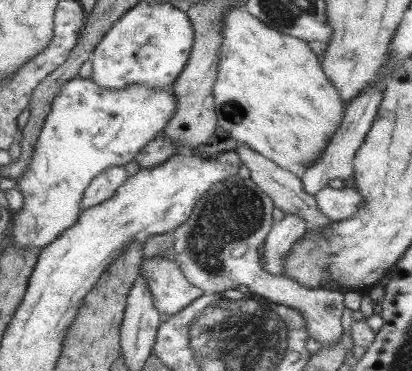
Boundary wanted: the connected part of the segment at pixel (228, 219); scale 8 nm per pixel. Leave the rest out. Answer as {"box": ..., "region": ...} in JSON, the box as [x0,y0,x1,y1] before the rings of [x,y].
{"box":[166,175,345,347],"region":[[[233,175],[214,184],[193,205],[193,211],[172,230],[172,252],[166,258],[178,263],[186,281],[208,293],[226,292],[238,285],[248,287],[278,305],[298,311],[305,321],[309,337],[321,347],[334,345],[342,334],[340,319],[345,309],[339,290],[307,289],[284,275],[269,275],[258,265],[256,247],[264,242],[272,225],[272,200],[250,178]]]}

